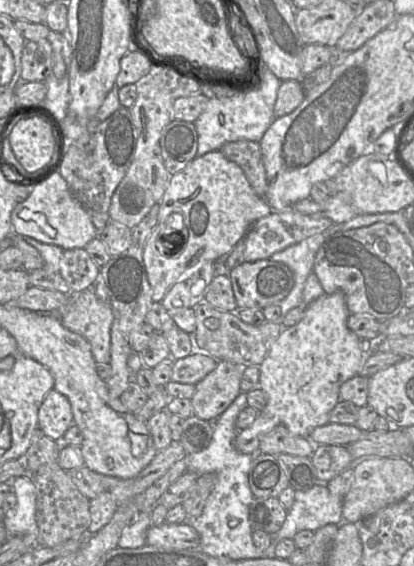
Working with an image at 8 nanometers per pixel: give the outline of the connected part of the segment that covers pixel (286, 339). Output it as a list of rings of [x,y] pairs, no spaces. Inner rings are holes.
[[[342,291],[325,293],[306,307],[299,323],[283,329],[259,366],[259,387],[267,395],[267,405],[248,428],[238,432],[234,440],[236,450],[256,454],[261,436],[278,425],[308,438],[314,428],[329,423],[329,414],[340,401],[341,385],[359,375],[365,362],[360,338],[347,326],[349,315]]]

